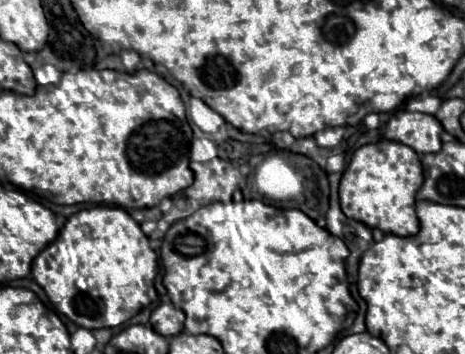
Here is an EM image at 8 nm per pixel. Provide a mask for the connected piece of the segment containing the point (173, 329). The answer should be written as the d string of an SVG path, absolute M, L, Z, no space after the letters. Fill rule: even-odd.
M163 303L151 313L151 325L157 333L161 333L165 337L173 337L173 335L181 333L185 327L185 313L177 307L173 307L171 303Z

